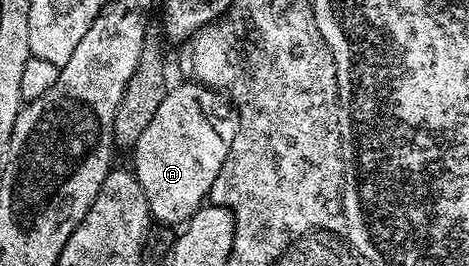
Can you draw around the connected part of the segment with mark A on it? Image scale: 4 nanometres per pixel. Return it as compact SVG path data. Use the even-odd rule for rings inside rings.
M184 83L170 87L163 102L159 102L159 110L155 110L155 118L147 122L147 130L139 134L131 149L131 171L143 186L150 217L170 226L184 225L206 203L237 133L236 111L218 89Z

